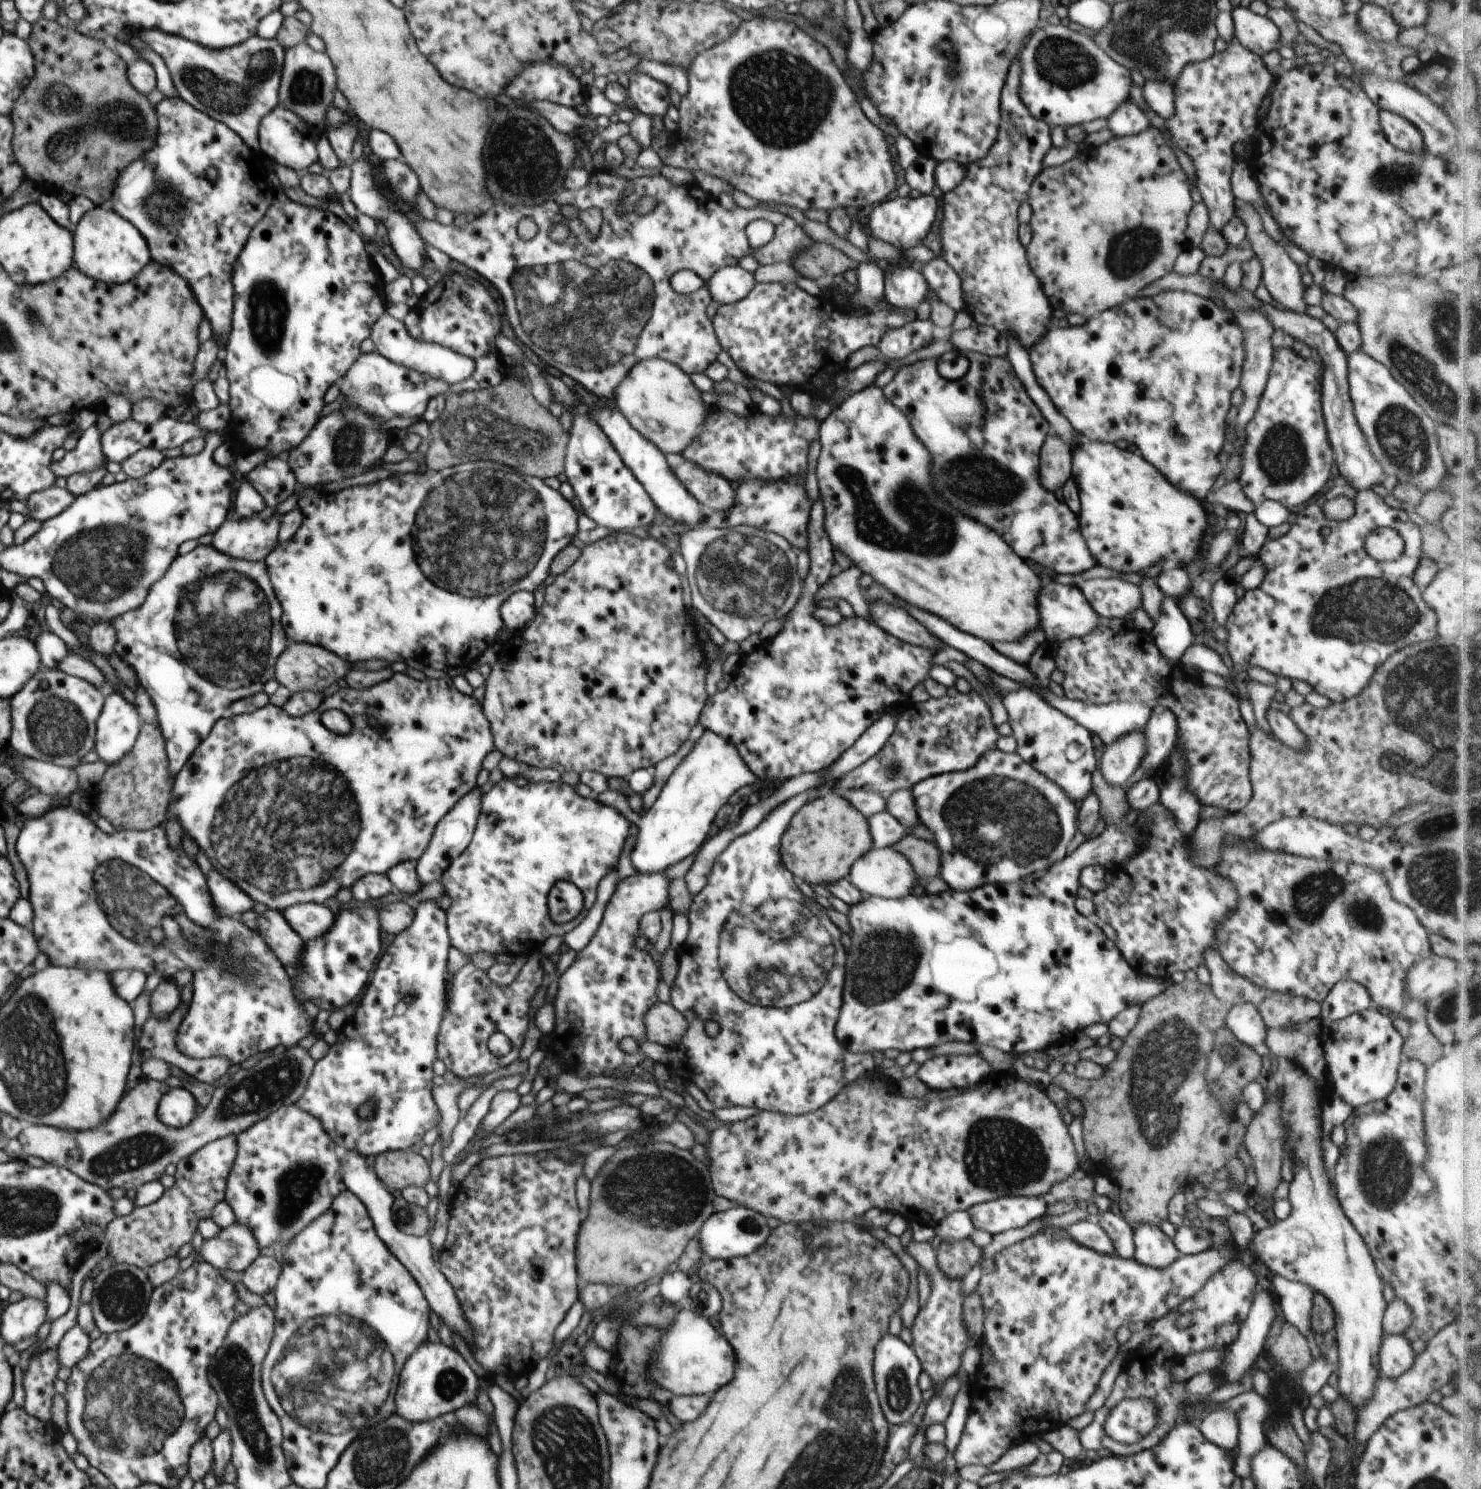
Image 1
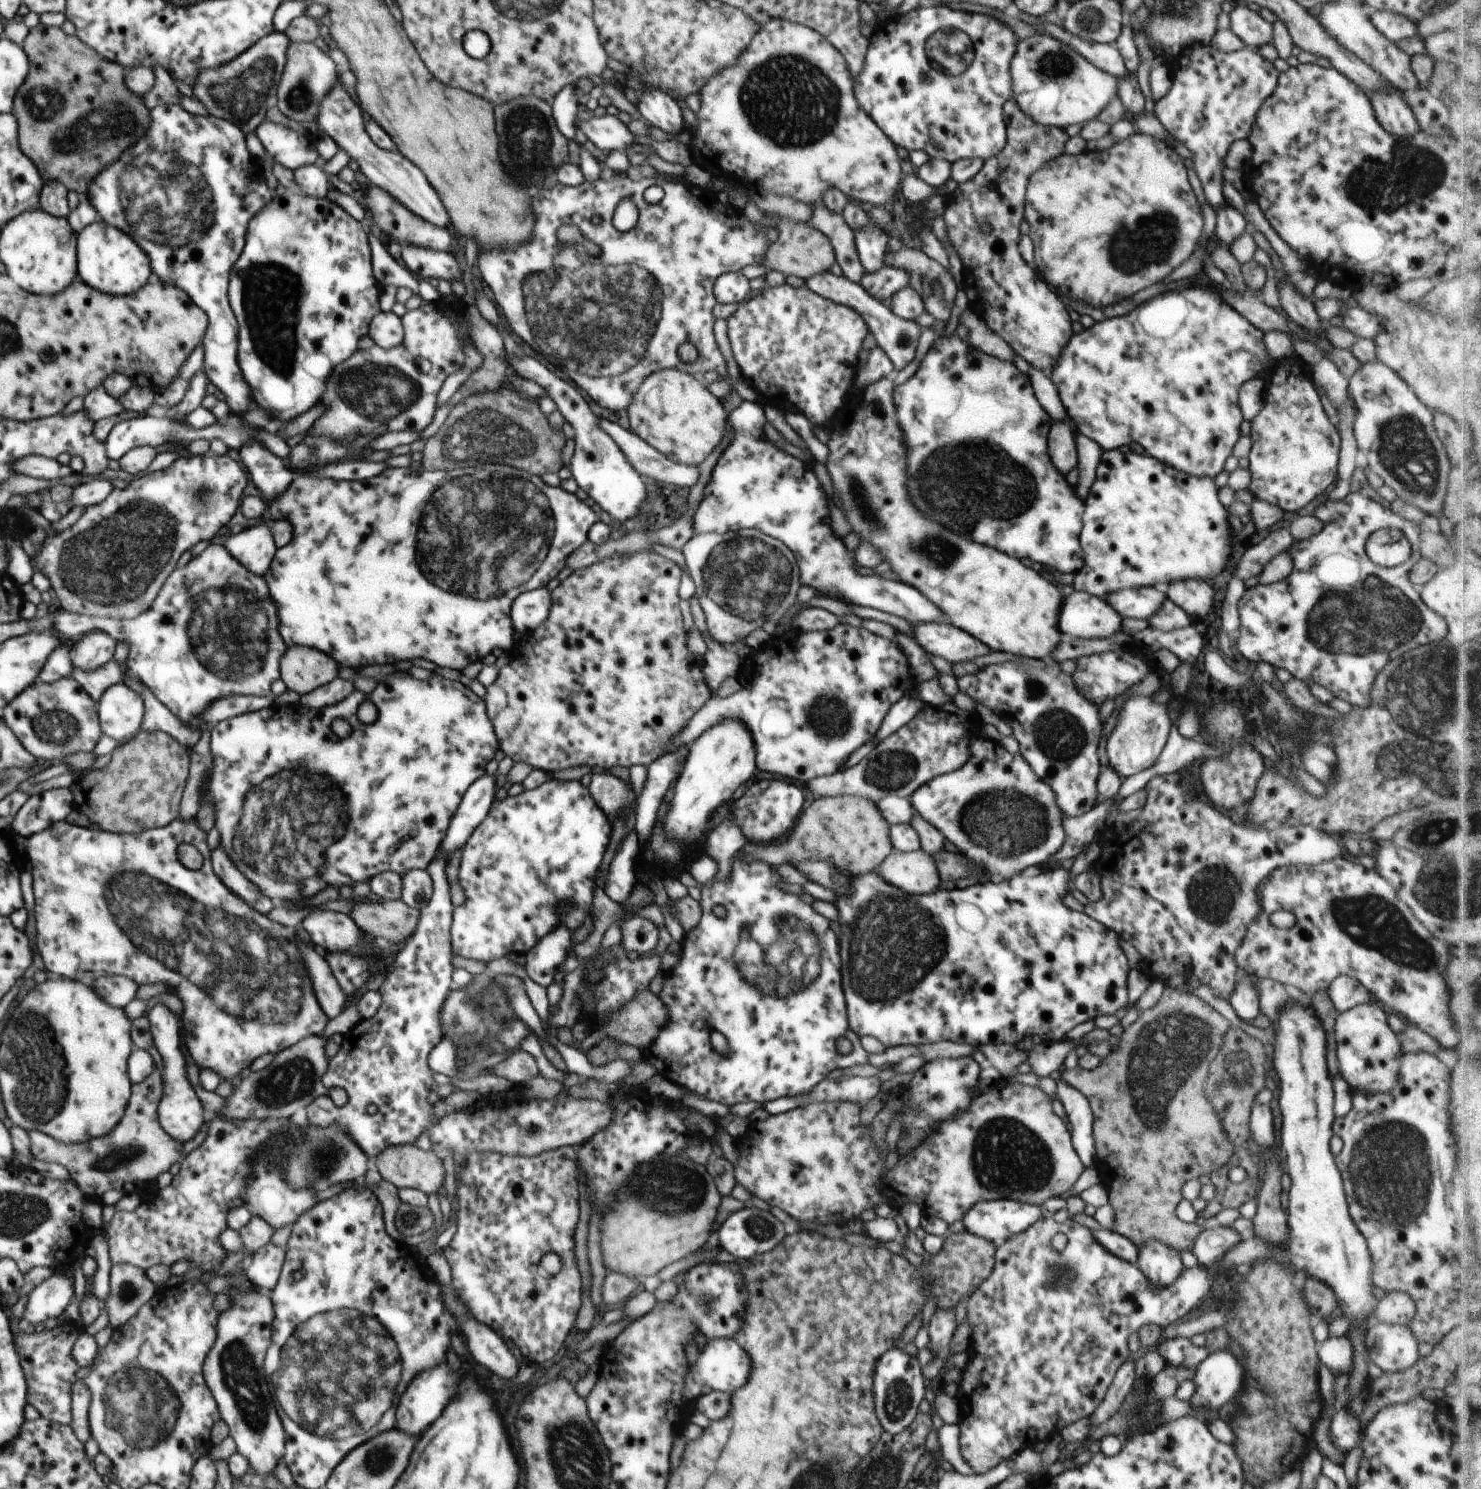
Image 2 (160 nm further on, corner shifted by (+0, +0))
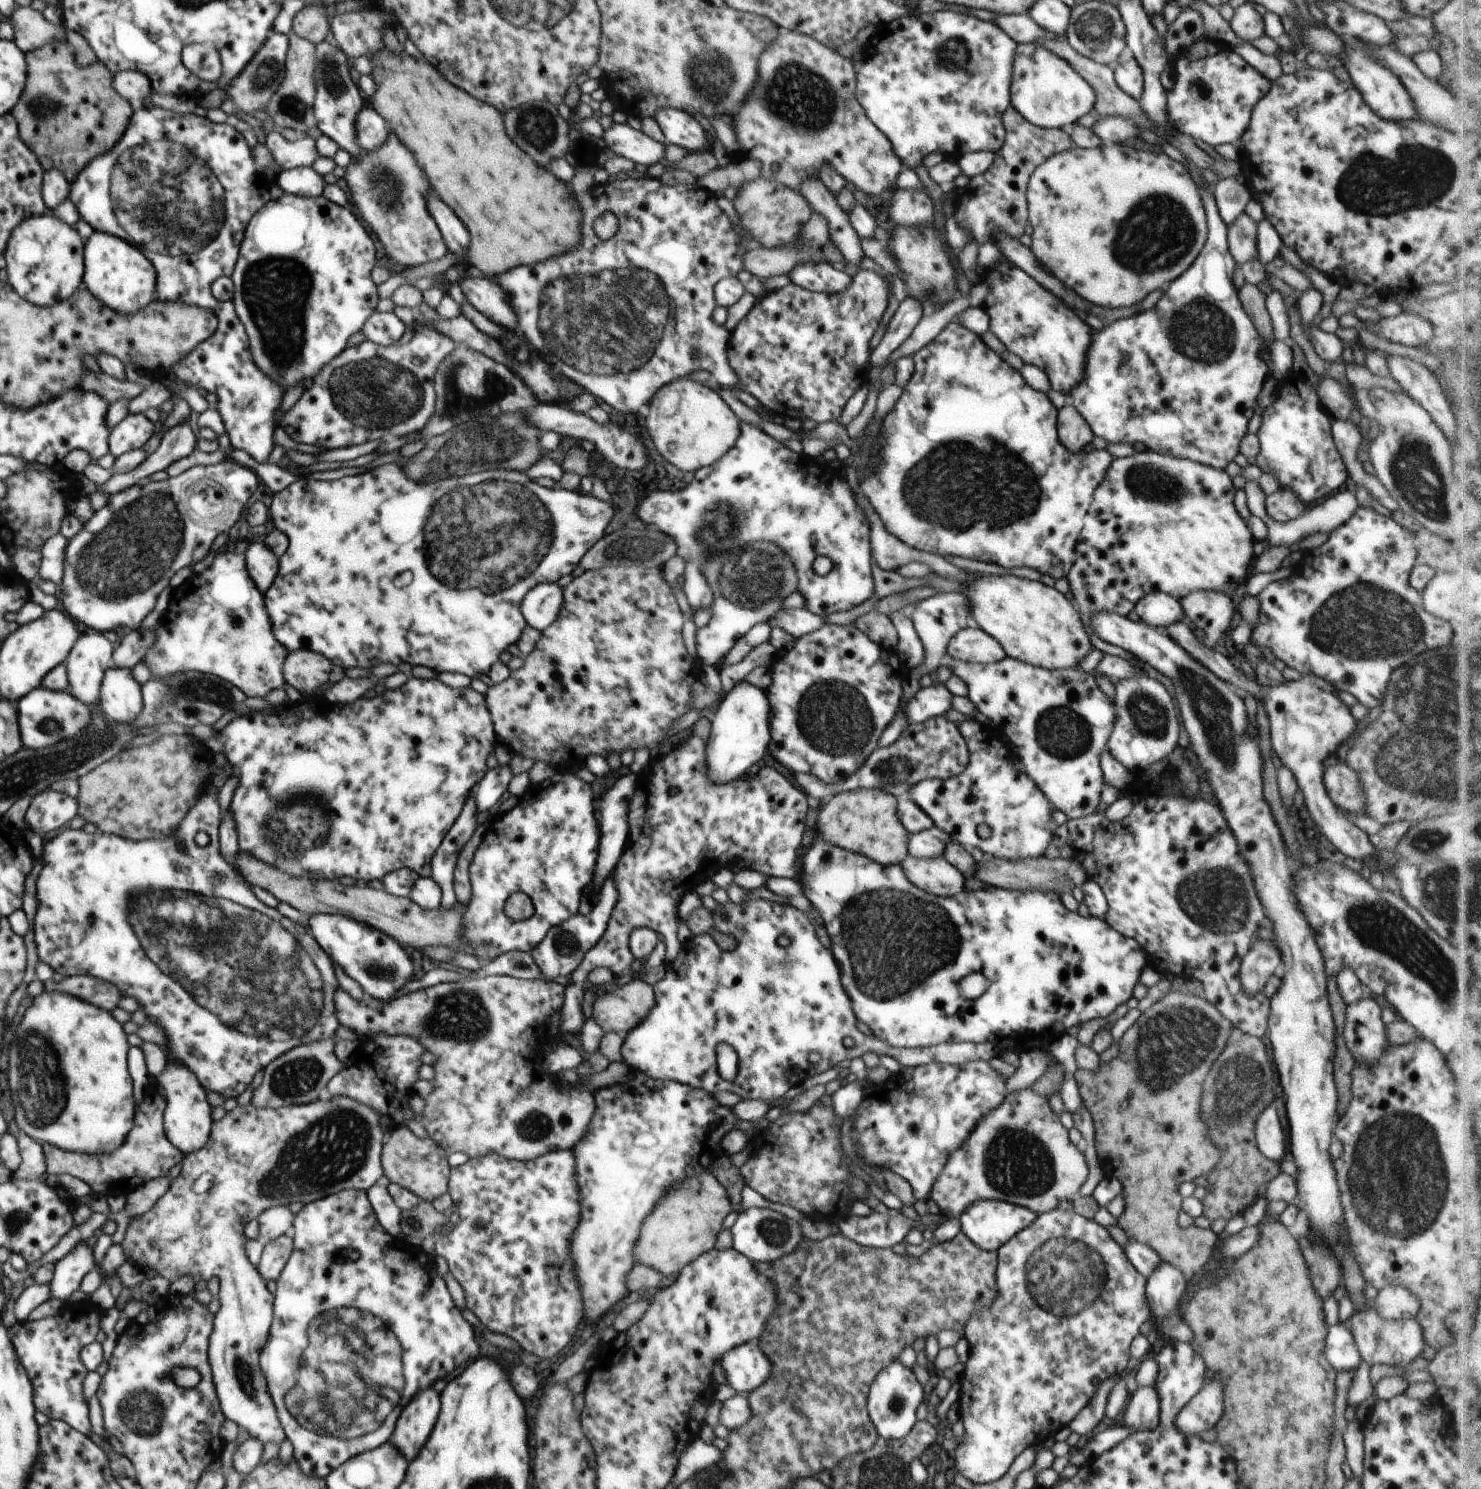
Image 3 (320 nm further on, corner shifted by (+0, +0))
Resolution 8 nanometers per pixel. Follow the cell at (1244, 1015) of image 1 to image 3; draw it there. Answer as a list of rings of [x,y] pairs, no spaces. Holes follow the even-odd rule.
[[[1254,937],[1250,950],[1241,962],[1243,989],[1249,995],[1262,991],[1280,961],[1281,954],[1276,944]]]

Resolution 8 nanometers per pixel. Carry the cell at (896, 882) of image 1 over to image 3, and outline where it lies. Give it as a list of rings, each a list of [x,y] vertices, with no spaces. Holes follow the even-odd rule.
[[[908,855],[900,864],[912,884],[939,897],[951,897],[964,890],[965,876],[943,856],[919,859]]]

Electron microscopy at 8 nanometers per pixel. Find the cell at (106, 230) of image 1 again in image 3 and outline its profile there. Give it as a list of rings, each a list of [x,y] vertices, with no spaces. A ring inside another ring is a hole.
[[[95,231],[86,241],[85,263],[86,288],[88,288],[90,294],[93,294],[96,298],[101,299],[101,301],[105,303],[107,307],[114,310],[114,312],[133,315],[154,302],[155,286],[157,281],[154,265],[145,257],[143,249],[139,248],[131,241],[126,242],[114,235],[106,234],[102,231]]]

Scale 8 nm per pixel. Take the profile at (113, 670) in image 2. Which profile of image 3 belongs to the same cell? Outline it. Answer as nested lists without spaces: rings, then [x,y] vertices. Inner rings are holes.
[[[156,629],[126,631],[113,653],[115,666],[132,669],[145,658],[155,640]]]

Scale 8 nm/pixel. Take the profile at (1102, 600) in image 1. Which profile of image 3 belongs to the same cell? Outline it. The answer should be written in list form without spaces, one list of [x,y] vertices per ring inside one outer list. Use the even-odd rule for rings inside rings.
[[[1153,592],[1142,597],[1134,607],[1136,614],[1152,627],[1169,627],[1179,623],[1184,617],[1180,600],[1171,594]]]

